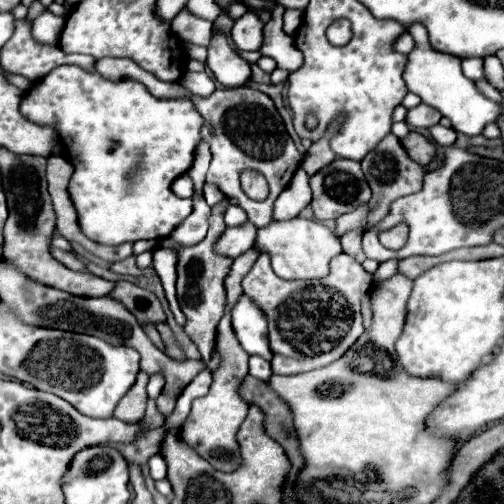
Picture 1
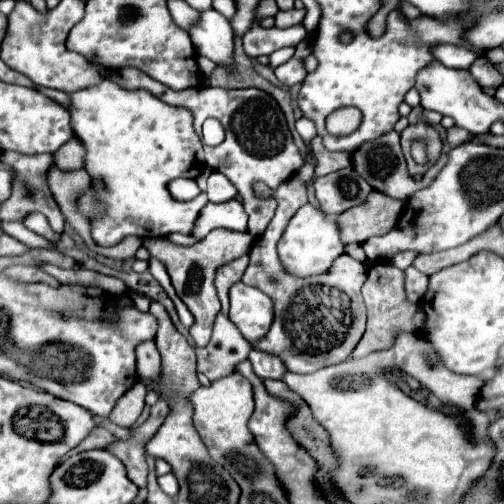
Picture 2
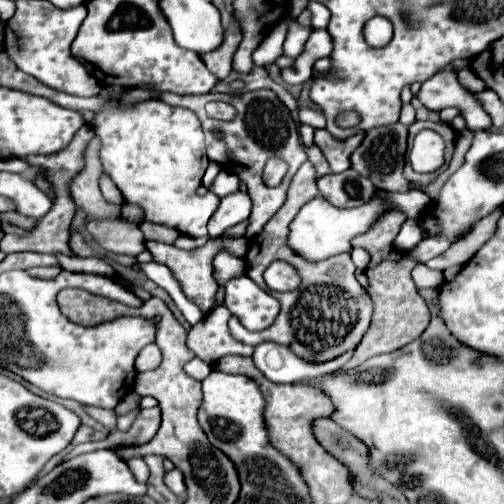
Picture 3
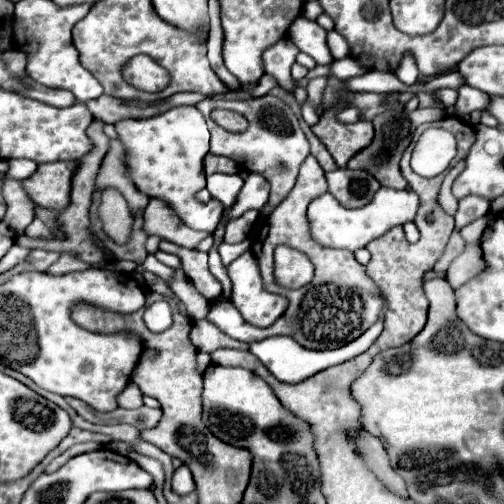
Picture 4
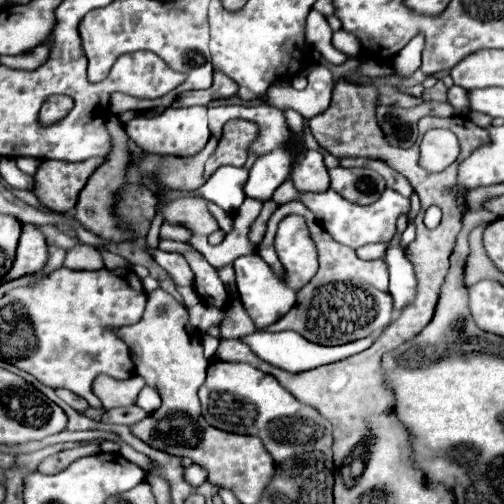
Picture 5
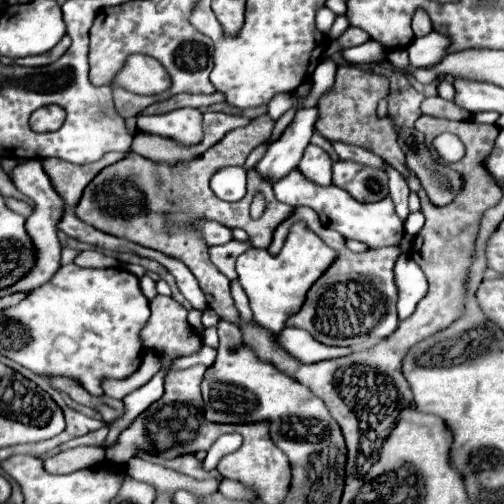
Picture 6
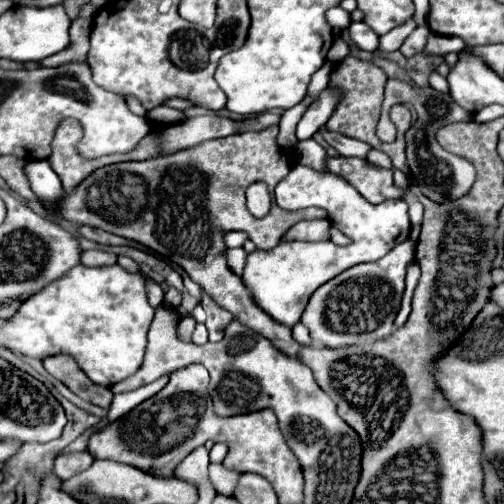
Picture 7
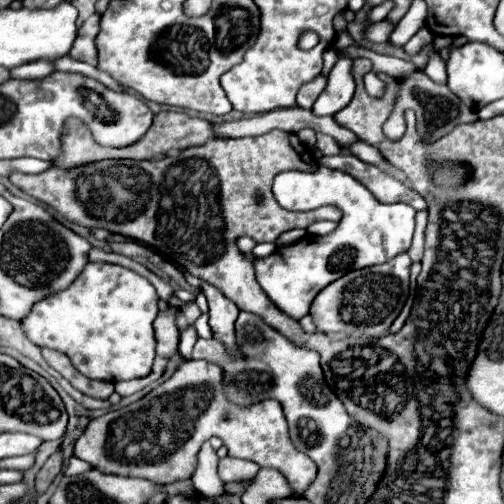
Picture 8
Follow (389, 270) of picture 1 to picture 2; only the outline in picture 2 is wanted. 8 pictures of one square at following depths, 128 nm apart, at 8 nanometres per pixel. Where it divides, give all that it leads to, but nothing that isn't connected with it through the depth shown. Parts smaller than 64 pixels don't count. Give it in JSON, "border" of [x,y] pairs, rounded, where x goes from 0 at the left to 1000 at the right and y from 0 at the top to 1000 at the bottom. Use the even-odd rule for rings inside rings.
{"border":[[[802,500],[802,504],[786,504],[786,508],[774,516],[774,524],[786,528],[786,532],[794,532],[794,536],[806,536],[806,532],[817,524],[821,512],[825,512],[821,500]]]}

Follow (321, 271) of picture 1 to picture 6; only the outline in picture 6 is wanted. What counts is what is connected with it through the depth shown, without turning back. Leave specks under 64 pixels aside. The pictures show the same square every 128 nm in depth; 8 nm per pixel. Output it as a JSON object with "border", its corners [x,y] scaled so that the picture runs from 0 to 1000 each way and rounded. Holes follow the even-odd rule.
{"border":[[[579,337],[571,349],[552,357],[542,367],[546,391],[583,411],[615,409],[639,437],[643,448],[675,460],[690,476],[708,476],[730,484],[734,492],[758,492],[758,488],[782,488],[798,468],[802,468],[802,444],[782,421],[782,401],[774,389],[762,397],[750,397],[742,403],[716,403],[698,393],[687,377],[671,369],[627,369],[623,361],[607,357],[595,349],[591,337]],[[675,393],[675,397],[667,397]]]}

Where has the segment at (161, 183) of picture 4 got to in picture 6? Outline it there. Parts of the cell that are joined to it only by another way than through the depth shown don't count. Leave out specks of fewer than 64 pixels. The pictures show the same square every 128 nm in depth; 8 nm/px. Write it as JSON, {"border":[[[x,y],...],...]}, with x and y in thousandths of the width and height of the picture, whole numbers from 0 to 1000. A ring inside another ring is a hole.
{"border":[[[357,214],[313,230],[274,230],[274,258],[286,266],[306,266],[337,274],[365,290],[385,290],[401,282],[401,234],[405,226],[389,214]]]}

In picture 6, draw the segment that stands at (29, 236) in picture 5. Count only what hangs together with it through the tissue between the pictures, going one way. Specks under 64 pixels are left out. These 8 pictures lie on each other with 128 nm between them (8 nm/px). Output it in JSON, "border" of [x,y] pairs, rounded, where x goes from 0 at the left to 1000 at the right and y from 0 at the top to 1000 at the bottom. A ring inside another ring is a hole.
{"border":[[[56,317],[52,325],[28,329],[20,341],[20,357],[44,385],[52,385],[60,397],[67,397],[67,425],[52,437],[52,460],[67,484],[67,496],[71,496],[67,528],[48,544],[48,579],[60,579],[60,575],[83,567],[87,560],[95,560],[119,532],[119,484],[111,472],[111,440],[119,437],[127,401],[103,373],[91,341],[83,337],[79,317]]]}

